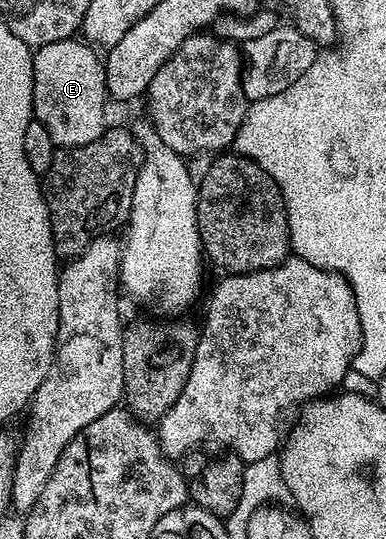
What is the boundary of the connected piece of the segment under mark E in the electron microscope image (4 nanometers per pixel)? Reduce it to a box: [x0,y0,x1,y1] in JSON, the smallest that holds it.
[33,38,109,149]

